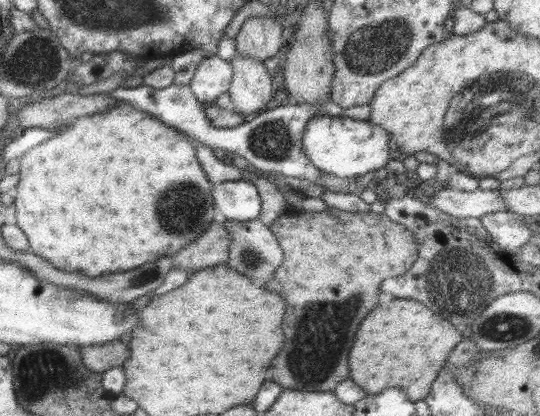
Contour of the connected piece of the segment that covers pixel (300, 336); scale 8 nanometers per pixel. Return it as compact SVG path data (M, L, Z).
M329 206L321 212L302 211L299 215L289 216L282 213L268 228L281 248L283 261L279 267L275 267L271 278L265 281L265 289L271 293L279 293L279 297L285 301L285 345L281 353L277 353L275 361L269 365L273 381L279 383L282 389L331 392L349 375L347 351L355 339L355 331L361 319L371 311L371 305L375 305L375 299L381 292L381 282L409 270L417 259L417 243L412 230L403 225L403 222L399 223L399 217L371 211L349 213Z

